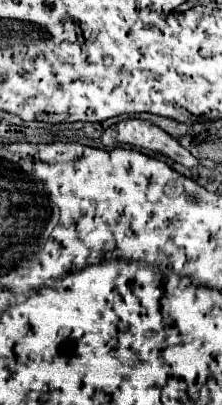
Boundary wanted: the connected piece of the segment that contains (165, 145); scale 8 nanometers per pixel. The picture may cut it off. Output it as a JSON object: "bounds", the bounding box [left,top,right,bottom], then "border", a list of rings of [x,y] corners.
{"bounds":[100,119,198,169],"border":[[[144,119],[120,121],[118,125],[108,127],[100,141],[104,147],[112,147],[116,143],[126,143],[132,147],[156,151],[190,169],[198,165],[198,159],[194,155],[190,155],[190,151],[186,151],[174,137],[170,137],[160,127],[156,127],[154,123],[144,121]]]}

